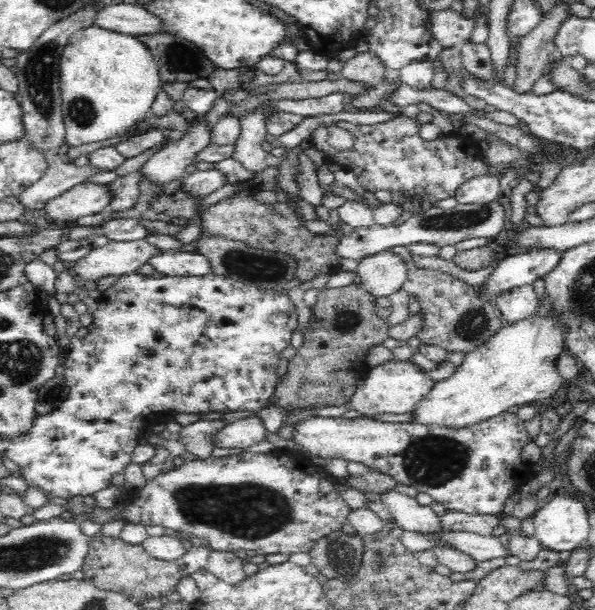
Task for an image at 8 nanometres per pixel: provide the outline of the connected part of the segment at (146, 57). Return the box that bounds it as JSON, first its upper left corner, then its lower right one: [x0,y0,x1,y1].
[60,23,161,150]

